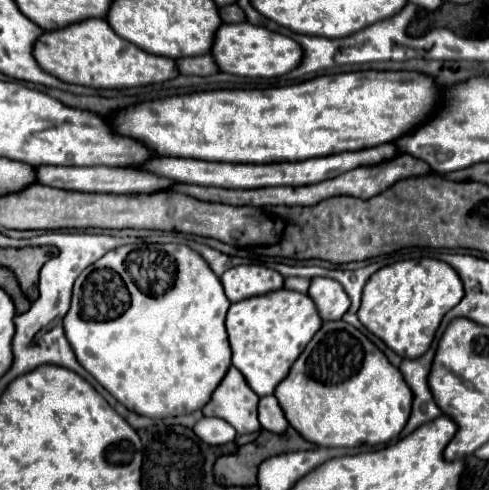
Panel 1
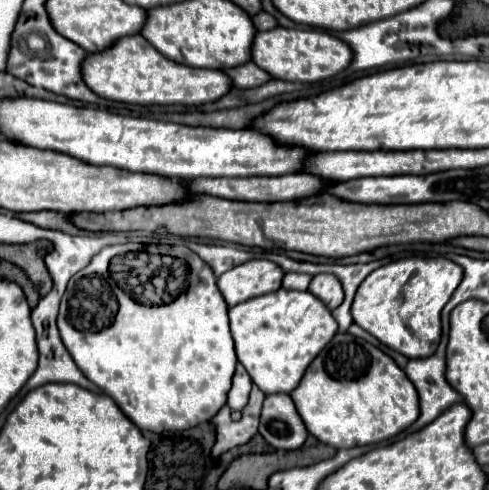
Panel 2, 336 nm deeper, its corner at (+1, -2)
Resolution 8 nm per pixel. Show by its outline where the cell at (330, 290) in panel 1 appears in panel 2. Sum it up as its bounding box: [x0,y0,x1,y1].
[308,274,344,310]

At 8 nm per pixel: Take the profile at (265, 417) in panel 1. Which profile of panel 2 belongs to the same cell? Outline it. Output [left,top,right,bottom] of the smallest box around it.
[258,394,308,450]

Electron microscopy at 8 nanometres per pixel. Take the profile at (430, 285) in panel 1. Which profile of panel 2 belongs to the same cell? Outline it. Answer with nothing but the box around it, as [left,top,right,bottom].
[352,258,462,358]

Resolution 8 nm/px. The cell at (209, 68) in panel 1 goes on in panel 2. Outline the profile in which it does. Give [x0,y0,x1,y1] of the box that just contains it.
[224,62,270,88]

